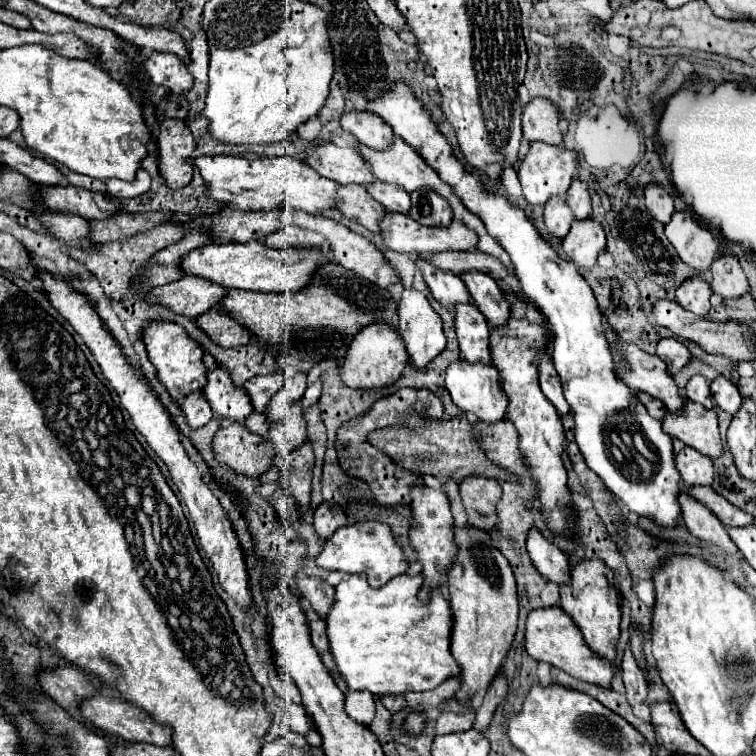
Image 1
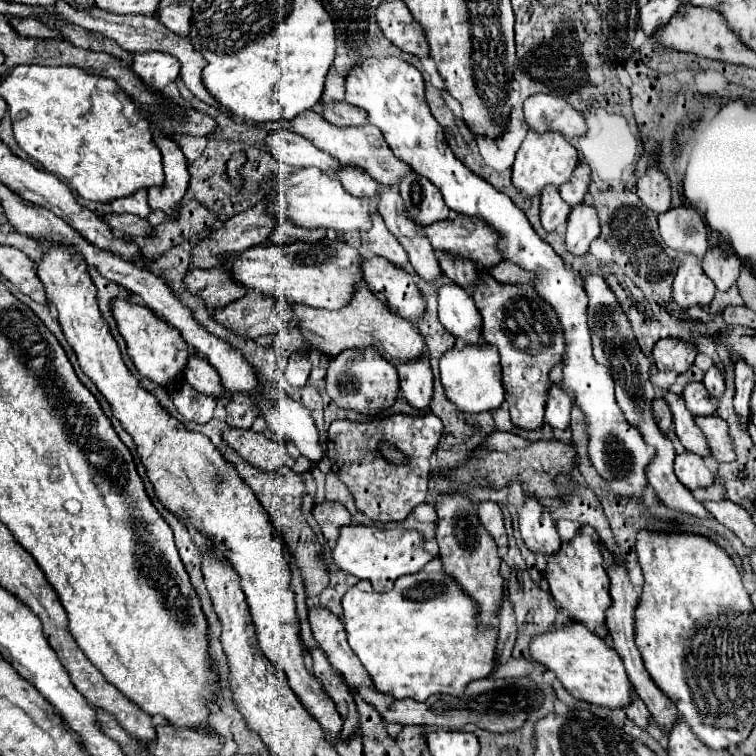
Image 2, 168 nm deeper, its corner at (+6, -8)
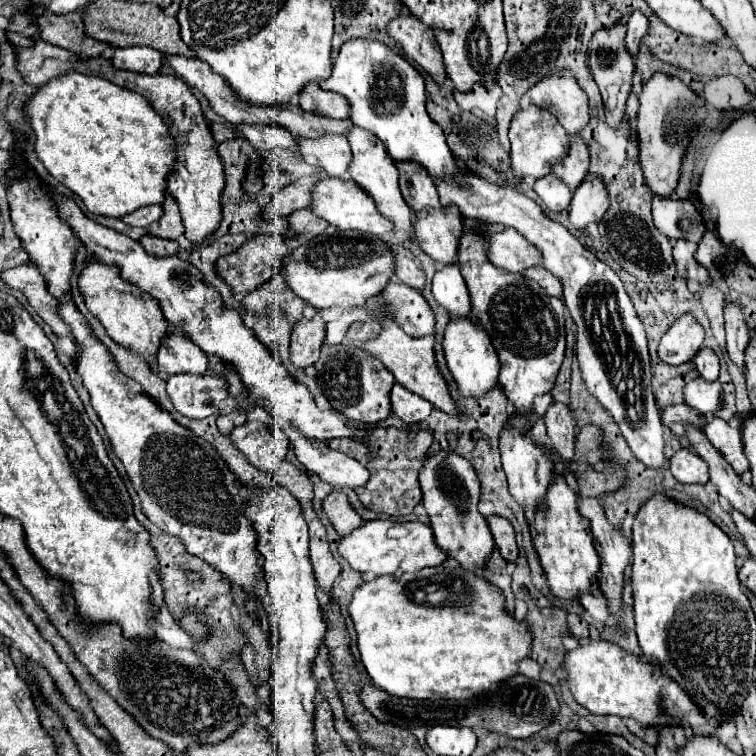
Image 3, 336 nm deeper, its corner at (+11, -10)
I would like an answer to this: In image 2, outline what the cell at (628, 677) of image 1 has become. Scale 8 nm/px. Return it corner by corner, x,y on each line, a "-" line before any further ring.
632,692
632,702
630,706
624,708
626,710
626,716
640,728
644,728
648,724
648,718
650,718
650,712
646,708
646,704
636,696
636,692

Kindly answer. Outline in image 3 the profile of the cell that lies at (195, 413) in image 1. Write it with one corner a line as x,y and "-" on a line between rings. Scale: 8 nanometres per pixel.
207,372
205,376
173,374
167,380
167,394
177,412
187,418
207,418
219,412
219,402
227,398
225,380

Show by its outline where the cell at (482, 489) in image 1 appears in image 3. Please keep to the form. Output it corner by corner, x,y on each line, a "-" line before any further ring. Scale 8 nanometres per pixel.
491,516
487,522
489,522
489,528
493,532
495,544
501,550
501,556
507,562
515,562
517,556
519,556
519,550
517,550
517,544
515,544
515,530
513,530
513,526
501,516

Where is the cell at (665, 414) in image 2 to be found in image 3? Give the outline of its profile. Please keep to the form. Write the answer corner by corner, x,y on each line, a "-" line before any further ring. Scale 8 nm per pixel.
687,404
665,408
663,414
661,414
661,420
677,436
685,436
685,424
695,424
695,428
703,428
705,426
701,422
701,414
693,412
693,408
689,408

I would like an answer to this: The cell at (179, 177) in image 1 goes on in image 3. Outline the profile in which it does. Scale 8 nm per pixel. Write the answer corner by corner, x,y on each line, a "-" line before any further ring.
167,196
167,200
163,202
163,210
165,210
165,214
161,216
161,220
153,222
147,232
157,238
177,240
183,234
183,222
181,222
179,208
177,208
177,202
173,200
173,196

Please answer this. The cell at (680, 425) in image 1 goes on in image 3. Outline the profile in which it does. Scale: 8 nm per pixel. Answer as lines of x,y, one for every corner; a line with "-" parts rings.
713,418
707,426
705,426
705,436
709,438
709,442
725,456
725,460
733,466
733,470
737,474
743,474
749,470
749,460
743,454
743,442
741,442
741,432
721,420
721,418

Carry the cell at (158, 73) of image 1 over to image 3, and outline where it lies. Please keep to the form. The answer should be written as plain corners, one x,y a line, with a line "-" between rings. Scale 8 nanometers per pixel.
129,46
115,48
111,58
113,66
119,70
131,70
141,74
157,74
161,68
161,52
149,46

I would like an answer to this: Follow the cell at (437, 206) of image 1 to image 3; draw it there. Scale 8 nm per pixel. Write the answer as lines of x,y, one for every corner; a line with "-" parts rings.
397,162
395,166
399,170
401,194
411,210
417,212
417,210
423,210
425,206
441,208
435,184
433,184
429,172
425,172
425,168
421,168
421,164

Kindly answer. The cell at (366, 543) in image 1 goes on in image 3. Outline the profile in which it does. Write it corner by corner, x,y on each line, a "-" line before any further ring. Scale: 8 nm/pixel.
371,520
345,536
339,544
339,552
349,562
349,566
361,574
373,572
377,576
401,576
405,572
419,572
427,566
439,566
449,556
443,552
435,540
431,526
423,522
393,522
393,520

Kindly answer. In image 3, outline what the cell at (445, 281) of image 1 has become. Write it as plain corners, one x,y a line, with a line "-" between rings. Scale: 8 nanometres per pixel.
353,126
349,130
347,140
349,140
351,152
353,152
353,160
349,164
349,176
351,176
351,180
355,180
365,192
369,192
375,198
379,210
387,218
393,220
395,228
405,230
411,236
411,232
413,232
413,210
405,204
405,200
403,200
403,196
399,192
399,184
397,184
399,172
395,168
395,160
387,154
387,150
381,144
381,140
377,140
377,136
373,136
371,132
367,132
363,128
355,128

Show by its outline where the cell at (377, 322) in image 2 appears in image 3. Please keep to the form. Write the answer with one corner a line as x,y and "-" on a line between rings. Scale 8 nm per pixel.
381,320
383,324
383,332
379,338
369,340
369,342
361,342
361,348
371,352
373,356
377,356
385,368
395,376
395,382
405,386
407,390
423,396
425,400
429,400
435,408
447,412
447,414
457,414
461,416
461,410
457,410
455,400
449,394
447,382
441,376
439,368
437,368
437,360
435,360
435,336
423,336
423,338
413,338
409,334
405,334
393,320

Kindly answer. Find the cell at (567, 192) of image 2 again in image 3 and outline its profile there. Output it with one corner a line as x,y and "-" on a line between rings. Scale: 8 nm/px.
575,134
571,136
569,142
569,154
565,156
565,160
561,160
561,164
557,164
557,168
553,168
553,174
561,178
571,190
575,190
585,180
587,170
589,170
589,148
585,140
579,134

